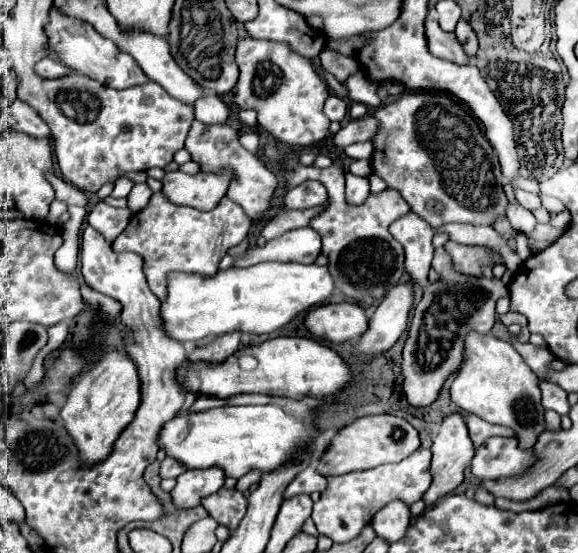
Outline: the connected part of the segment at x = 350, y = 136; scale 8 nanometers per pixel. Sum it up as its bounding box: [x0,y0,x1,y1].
[333,114,379,148]

